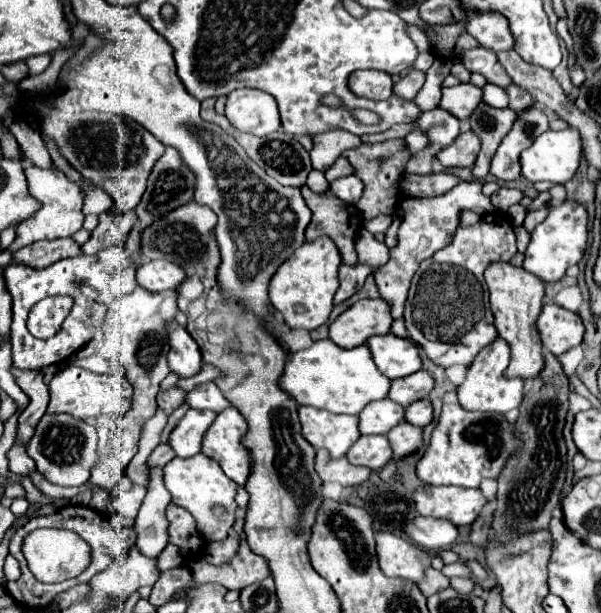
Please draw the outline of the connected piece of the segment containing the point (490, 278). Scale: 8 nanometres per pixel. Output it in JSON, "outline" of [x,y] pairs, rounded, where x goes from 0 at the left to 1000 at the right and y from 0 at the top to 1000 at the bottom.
{"outline":[[[844,427],[817,431],[807,440],[807,457],[814,467],[814,489],[824,519],[824,535],[830,542],[830,551],[837,551],[850,568],[850,594],[840,604],[840,617],[867,617],[874,623],[897,617],[903,607],[903,568],[890,525],[900,509],[900,486],[907,463],[894,450],[884,450],[870,437],[857,437]]]}

